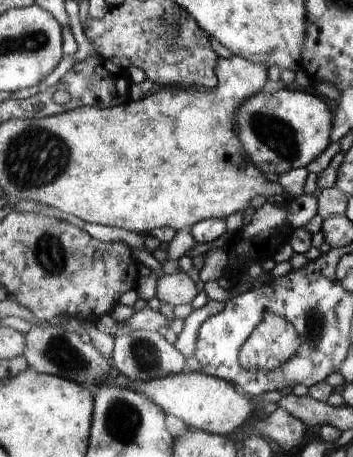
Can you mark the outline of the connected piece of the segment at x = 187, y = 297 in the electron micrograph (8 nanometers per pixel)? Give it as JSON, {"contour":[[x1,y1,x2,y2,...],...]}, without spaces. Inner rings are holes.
{"contour":[[183,271,172,275,163,275,157,281,155,296,172,307,191,303,198,295,194,281]]}

